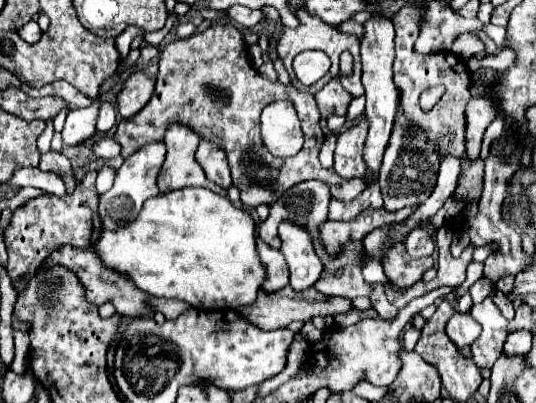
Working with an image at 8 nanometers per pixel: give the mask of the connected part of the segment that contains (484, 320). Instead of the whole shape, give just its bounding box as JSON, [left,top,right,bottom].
[470,299,508,369]

